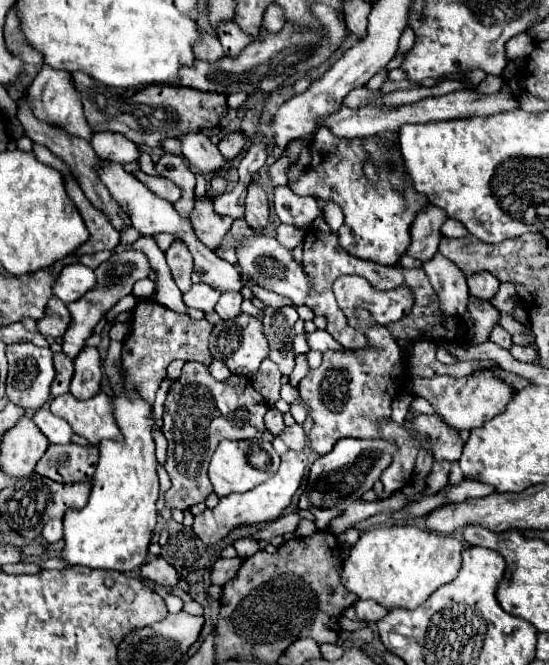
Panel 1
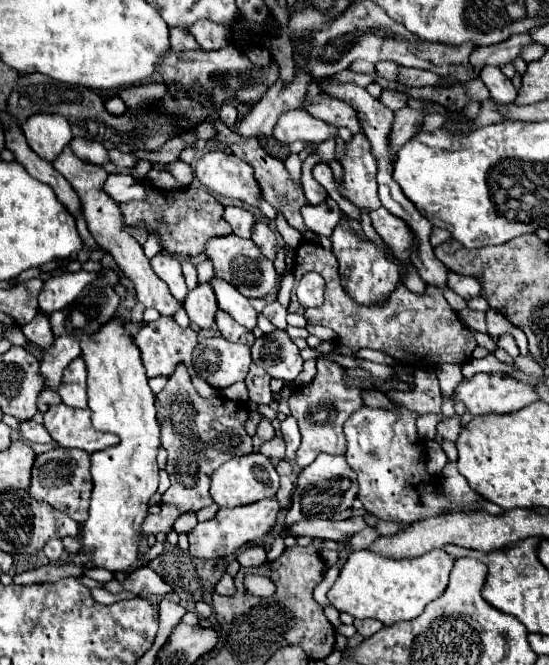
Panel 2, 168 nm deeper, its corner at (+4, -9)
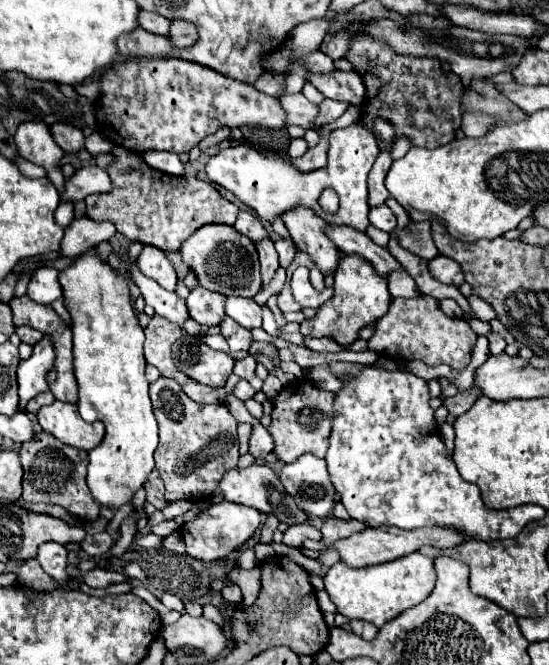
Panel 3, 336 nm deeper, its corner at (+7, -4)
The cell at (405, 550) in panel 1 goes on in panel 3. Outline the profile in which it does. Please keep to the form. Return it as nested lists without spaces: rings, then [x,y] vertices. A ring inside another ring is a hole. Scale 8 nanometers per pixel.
[[[413,552],[393,562],[365,566],[365,568],[353,568],[345,562],[337,562],[327,570],[323,580],[325,580],[325,590],[331,602],[337,606],[339,614],[347,616],[349,620],[353,618],[367,620],[373,622],[377,628],[381,628],[385,622],[397,618],[407,608],[413,608],[415,604],[423,602],[431,594],[435,586],[435,578],[437,572],[433,558],[427,558],[421,552]]]

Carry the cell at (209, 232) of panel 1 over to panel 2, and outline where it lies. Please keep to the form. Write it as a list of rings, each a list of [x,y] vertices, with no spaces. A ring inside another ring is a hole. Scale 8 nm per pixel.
[[[142,179],[142,185],[146,191],[150,191],[150,199],[120,203],[122,217],[126,219],[126,227],[138,227],[138,223],[146,223],[148,233],[158,233],[164,251],[172,255],[192,257],[202,253],[208,239],[232,233],[232,227],[222,219],[224,205],[204,187],[180,187],[164,191],[154,187],[148,179]]]

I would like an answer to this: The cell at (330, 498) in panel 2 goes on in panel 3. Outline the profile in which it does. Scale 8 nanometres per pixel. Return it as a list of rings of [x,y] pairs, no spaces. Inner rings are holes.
[[[303,454],[297,462],[285,464],[279,478],[281,478],[281,484],[283,484],[285,492],[295,500],[297,506],[303,506],[303,510],[307,514],[327,518],[333,512],[333,506],[337,502],[337,492],[335,492],[335,486],[331,482],[331,478],[329,478],[327,464],[325,464],[323,458],[319,458],[315,454]]]

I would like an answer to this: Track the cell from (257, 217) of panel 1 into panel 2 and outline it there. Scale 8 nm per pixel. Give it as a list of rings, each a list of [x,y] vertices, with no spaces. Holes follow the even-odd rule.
[[[262,221],[256,223],[254,231],[252,231],[252,241],[256,243],[256,247],[262,251],[262,255],[266,255],[268,259],[276,259],[276,253],[278,253],[278,241],[276,241],[276,235],[270,231],[270,227]]]

